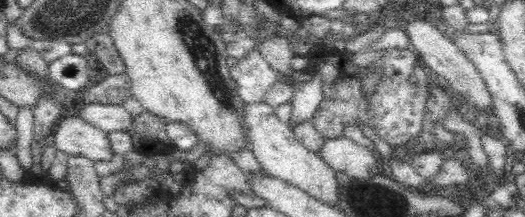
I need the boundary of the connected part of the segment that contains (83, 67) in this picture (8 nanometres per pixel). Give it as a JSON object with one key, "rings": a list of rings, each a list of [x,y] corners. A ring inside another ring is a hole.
{"rings":[[[66,55],[48,63],[48,76],[71,93],[80,93],[90,85],[87,63],[82,56]]]}

